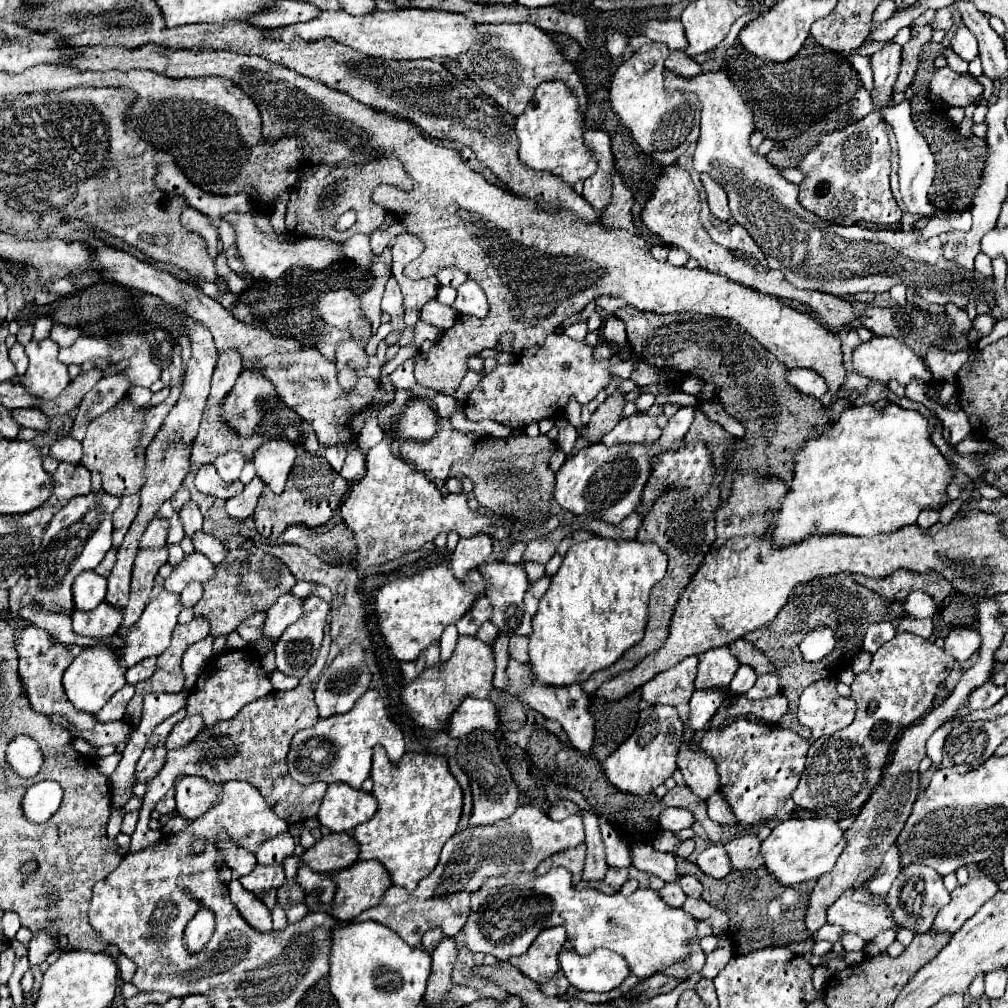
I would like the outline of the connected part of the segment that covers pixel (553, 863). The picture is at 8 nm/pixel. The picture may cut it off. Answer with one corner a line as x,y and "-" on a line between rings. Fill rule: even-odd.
585,843
543,859
543,863
535,869
535,873
545,875
551,867
565,867
567,871
573,873
573,883
579,883
581,873
583,873
583,865
585,865

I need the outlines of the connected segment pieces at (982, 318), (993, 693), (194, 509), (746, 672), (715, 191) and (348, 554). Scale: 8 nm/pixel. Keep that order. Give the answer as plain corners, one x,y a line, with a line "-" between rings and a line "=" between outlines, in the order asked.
985,313
985,315
977,315
977,317
973,319
973,329
979,331
979,337
985,337
985,335
991,333
991,329
995,327
995,323
997,323
995,317
989,315
989,313
=
987,681
985,685
977,687
971,695
969,695
969,701
961,707
961,711
955,715
955,717
961,717
969,711
975,711
975,709
989,709
993,707
1001,697
1005,695
1005,687
997,687
993,685
991,681
=
189,499
185,505
183,505
183,509
179,511
179,519
181,519
181,523
183,523
183,529
185,529
185,535
193,535
195,531
199,531
201,529
201,525
203,525
203,515
201,515
201,511
199,511
199,507
=
741,665
741,667
737,669
733,681
731,681
731,691
737,693
737,695
739,695
739,693
747,693
747,691
753,687
755,679
757,679
755,671
753,671
751,667
747,667
747,665
=
701,173
701,183
705,187
705,193
707,193
707,203
709,203
709,209
711,213
721,219
721,221
727,221
731,217
729,213
729,207
727,207
727,195
723,191
721,185
717,185
709,175
703,175
=
345,523
327,533
319,533
305,525
291,525
279,537
279,543
301,545
313,555
321,557
325,563
337,565
345,571
357,567
357,541
353,539
353,531
349,531

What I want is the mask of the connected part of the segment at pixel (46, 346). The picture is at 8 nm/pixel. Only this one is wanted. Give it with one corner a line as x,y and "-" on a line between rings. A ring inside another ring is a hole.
51,339
29,341
25,345
29,357
29,369
21,379
21,385
41,399
55,399
67,385
67,365
57,359
59,345

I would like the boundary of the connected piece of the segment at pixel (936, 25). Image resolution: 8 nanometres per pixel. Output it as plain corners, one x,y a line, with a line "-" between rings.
945,7
945,9
939,9
939,11
935,13
935,19
933,19
933,23
931,23
931,29
943,29
943,31
947,31
951,25
953,25
951,11

